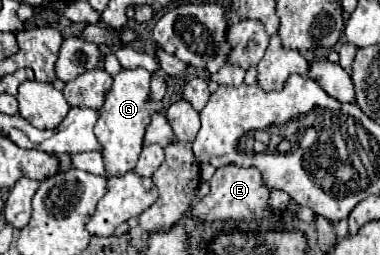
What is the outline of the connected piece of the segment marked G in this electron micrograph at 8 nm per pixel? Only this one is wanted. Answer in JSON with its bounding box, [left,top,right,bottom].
[95,67,163,177]

